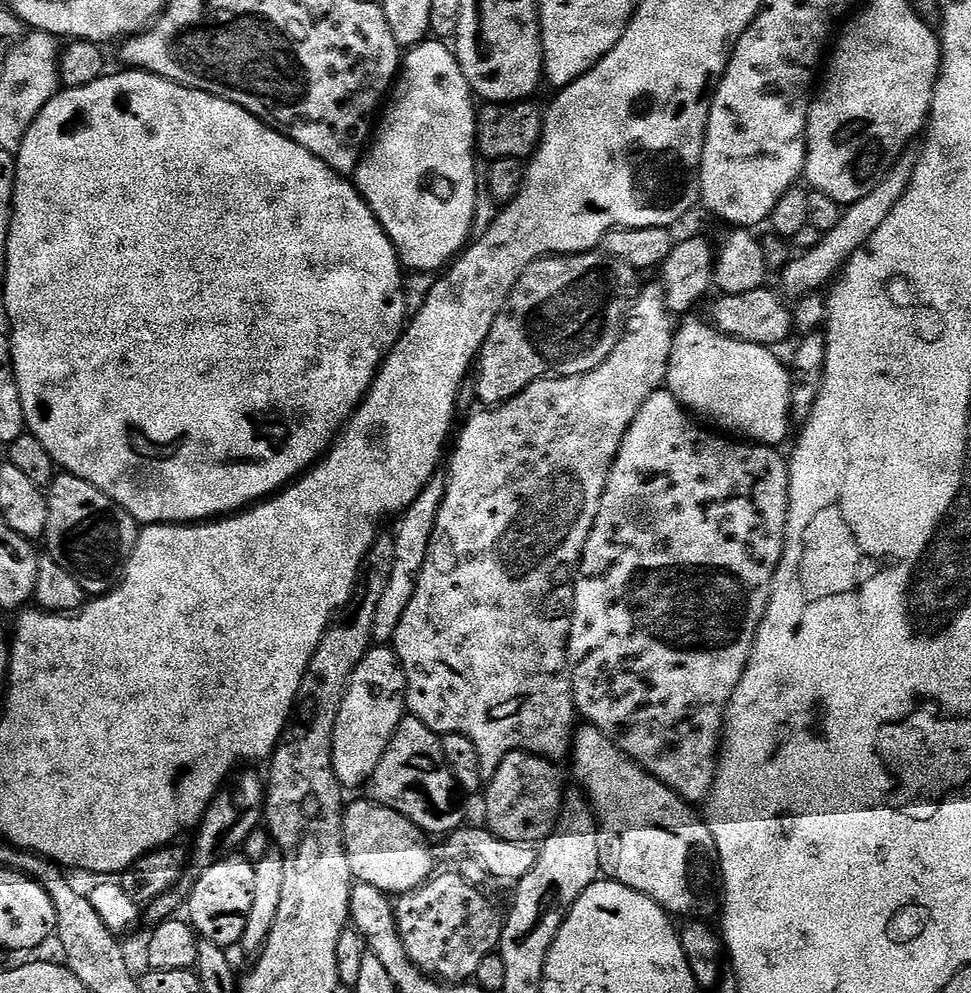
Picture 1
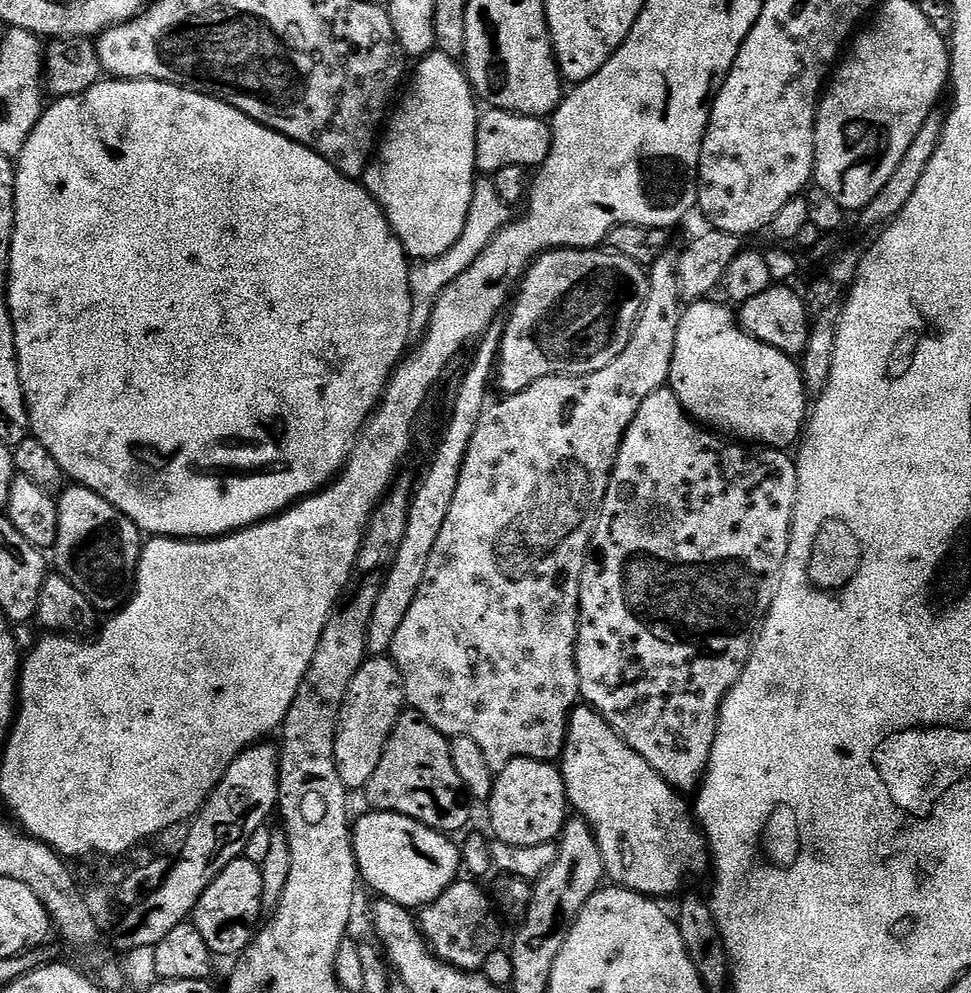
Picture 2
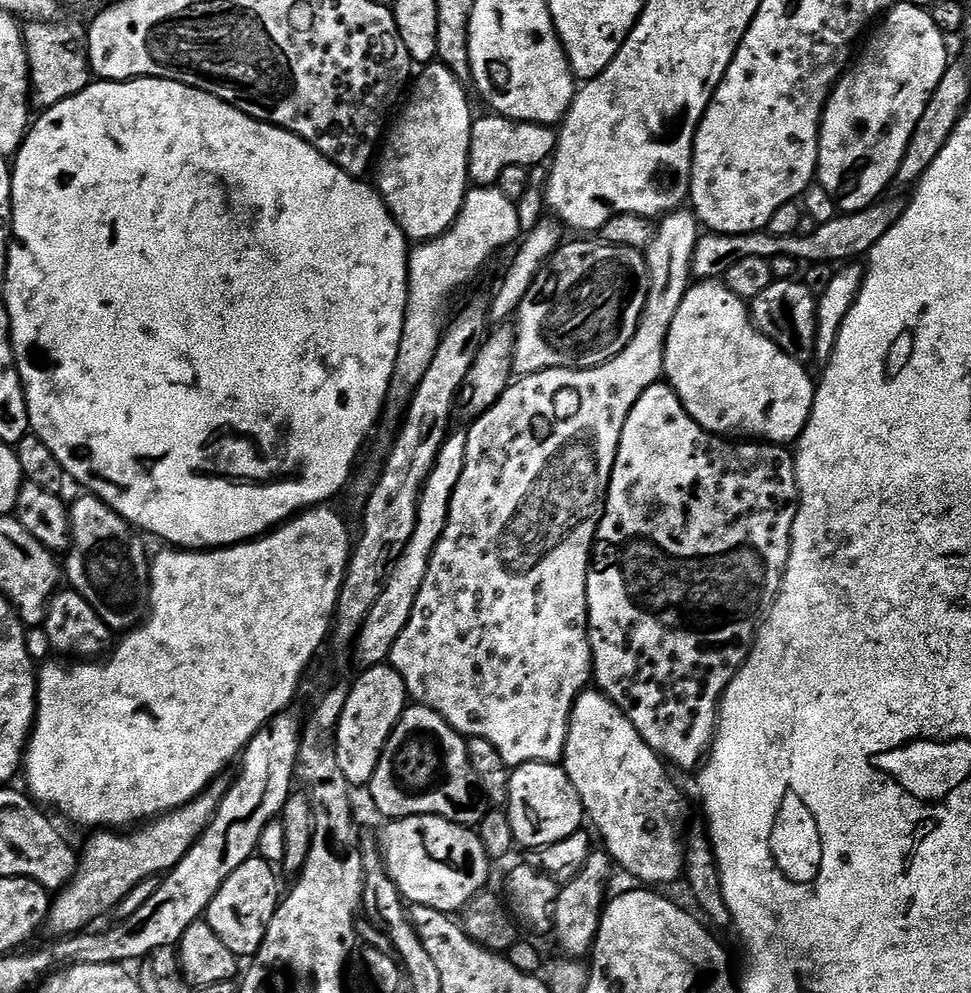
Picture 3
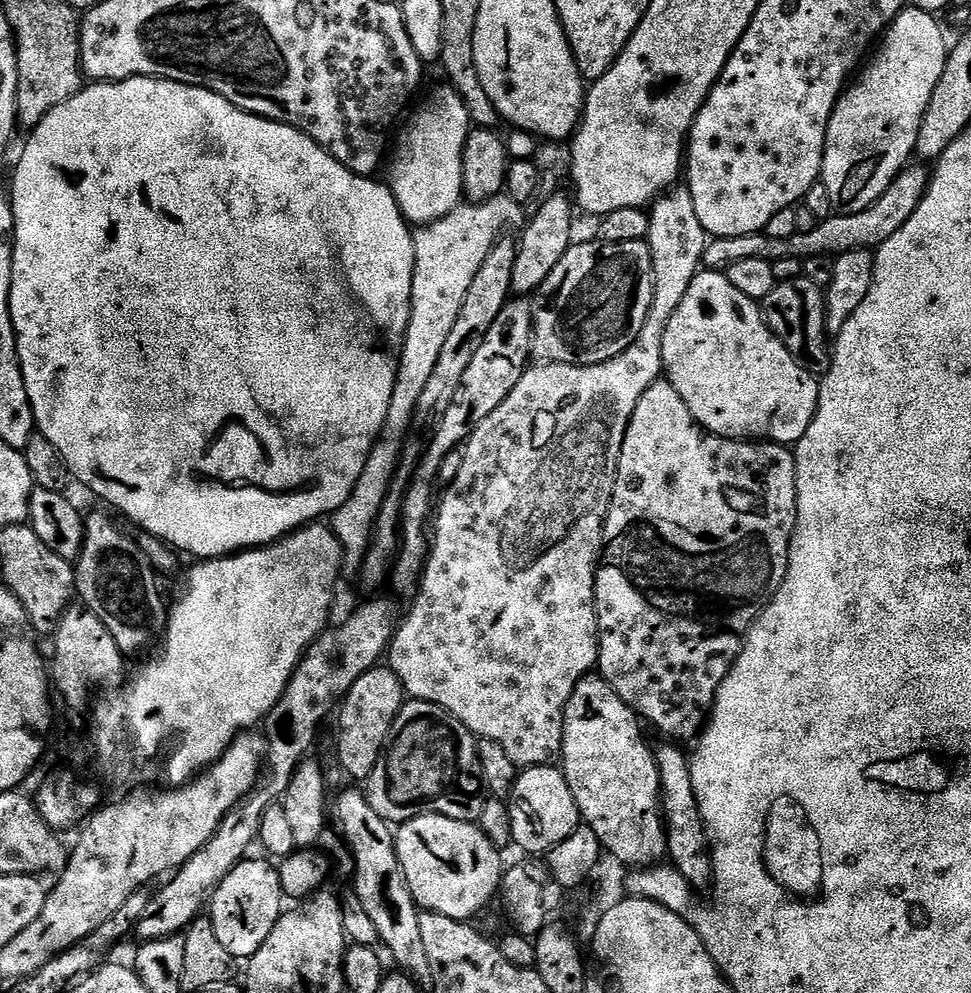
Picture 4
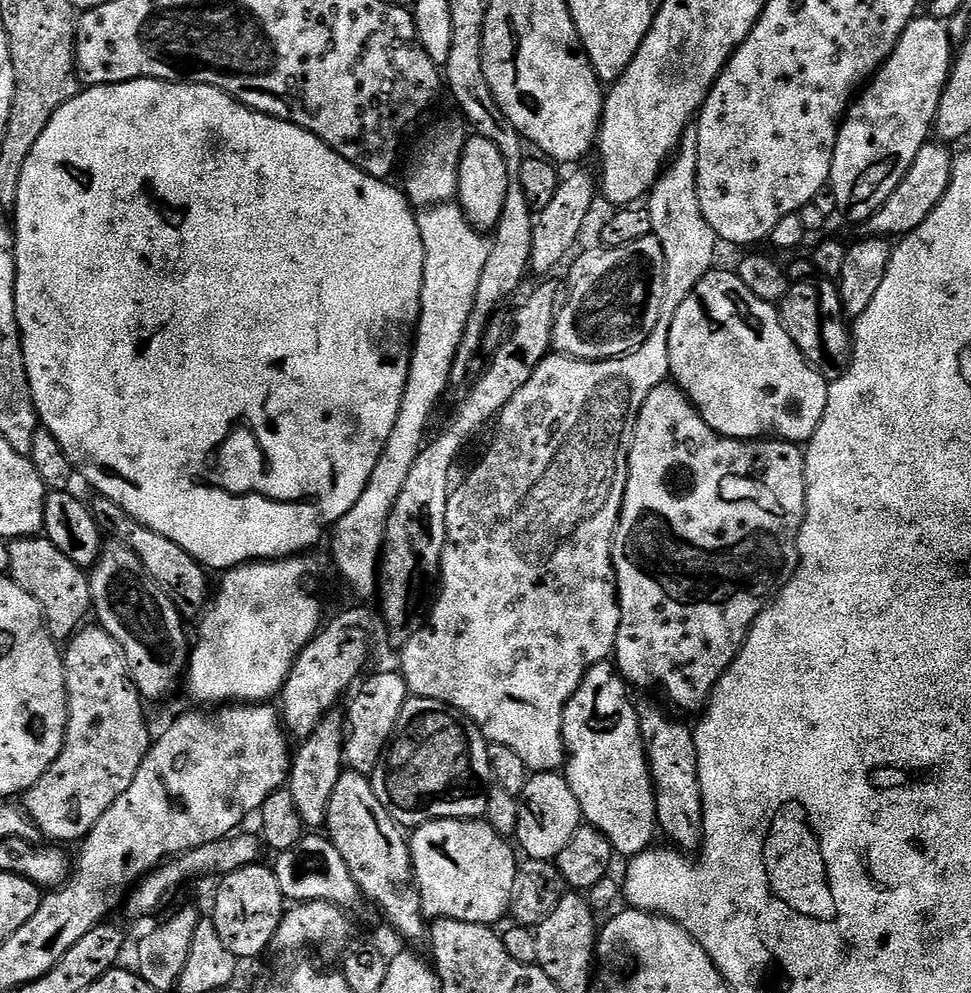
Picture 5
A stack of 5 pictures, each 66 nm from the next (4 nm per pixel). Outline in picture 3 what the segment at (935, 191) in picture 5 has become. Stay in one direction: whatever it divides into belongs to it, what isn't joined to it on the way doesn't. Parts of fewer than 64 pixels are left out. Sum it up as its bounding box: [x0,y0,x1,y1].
[692,199,902,281]

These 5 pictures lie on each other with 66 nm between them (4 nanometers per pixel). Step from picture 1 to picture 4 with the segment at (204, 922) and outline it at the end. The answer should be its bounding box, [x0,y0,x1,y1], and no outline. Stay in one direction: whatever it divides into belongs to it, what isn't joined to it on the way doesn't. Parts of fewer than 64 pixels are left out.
[210,858,286,958]

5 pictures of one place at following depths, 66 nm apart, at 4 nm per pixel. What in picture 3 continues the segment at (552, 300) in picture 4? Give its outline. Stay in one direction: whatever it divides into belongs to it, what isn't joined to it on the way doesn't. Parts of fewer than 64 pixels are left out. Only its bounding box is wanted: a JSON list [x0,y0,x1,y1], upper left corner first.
[512,238,650,377]

